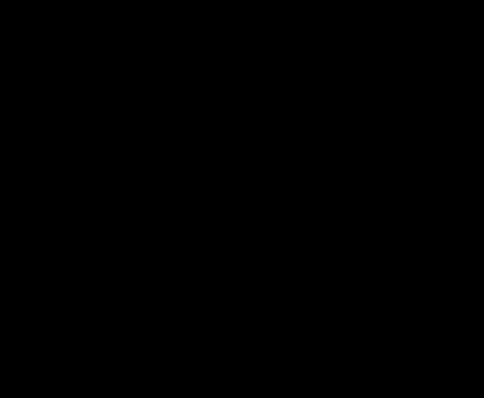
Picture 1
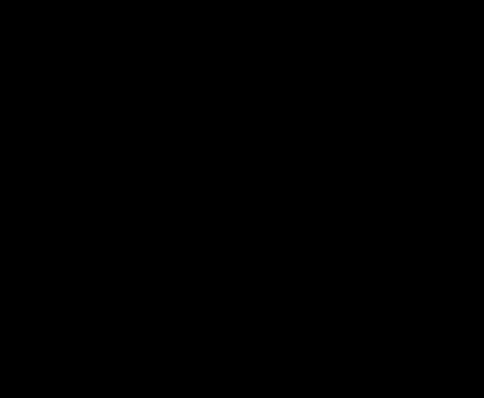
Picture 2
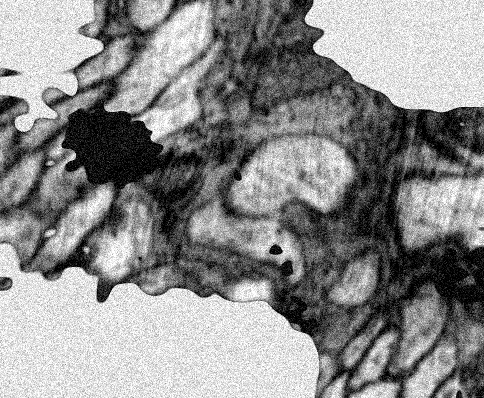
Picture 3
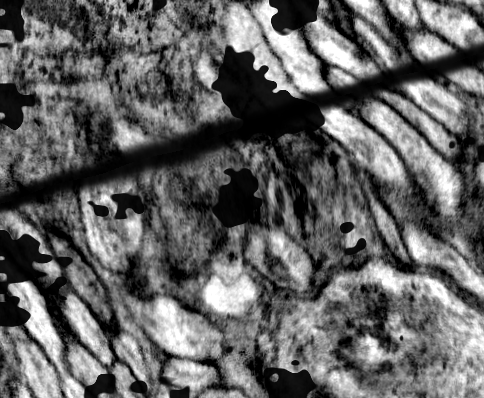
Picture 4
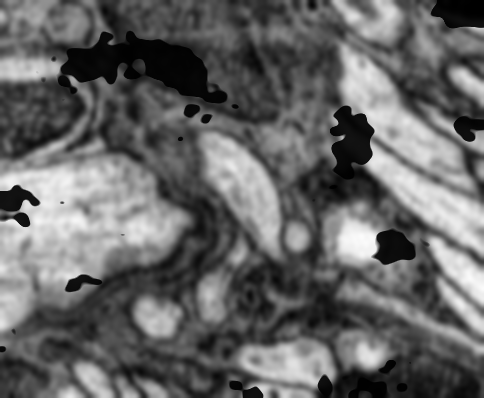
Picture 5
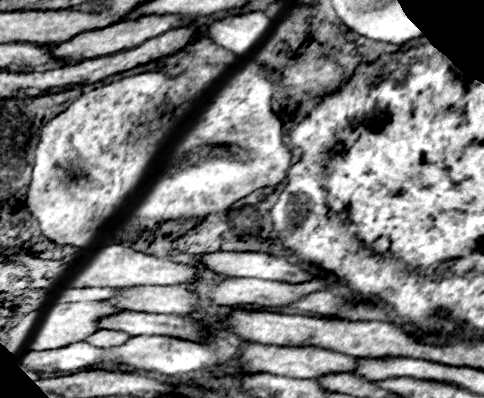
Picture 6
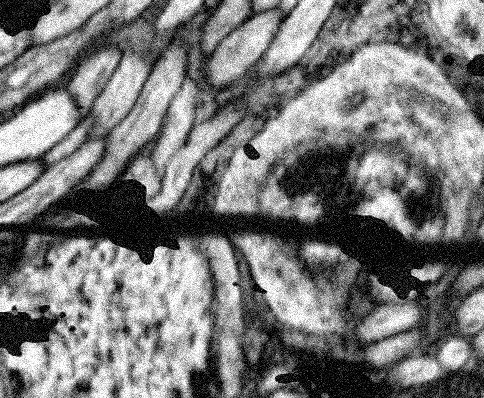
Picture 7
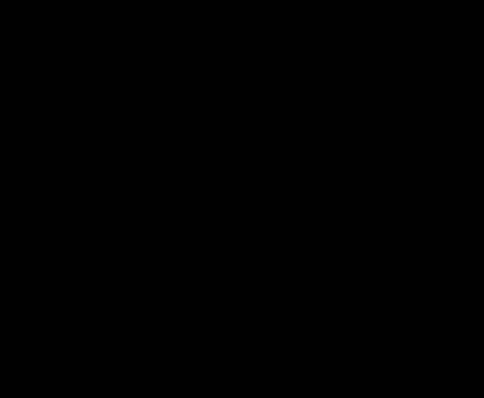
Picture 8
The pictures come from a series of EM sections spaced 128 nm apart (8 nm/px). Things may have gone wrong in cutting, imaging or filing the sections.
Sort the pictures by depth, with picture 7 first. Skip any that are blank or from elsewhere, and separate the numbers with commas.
7, 6, 4, 3, 5

